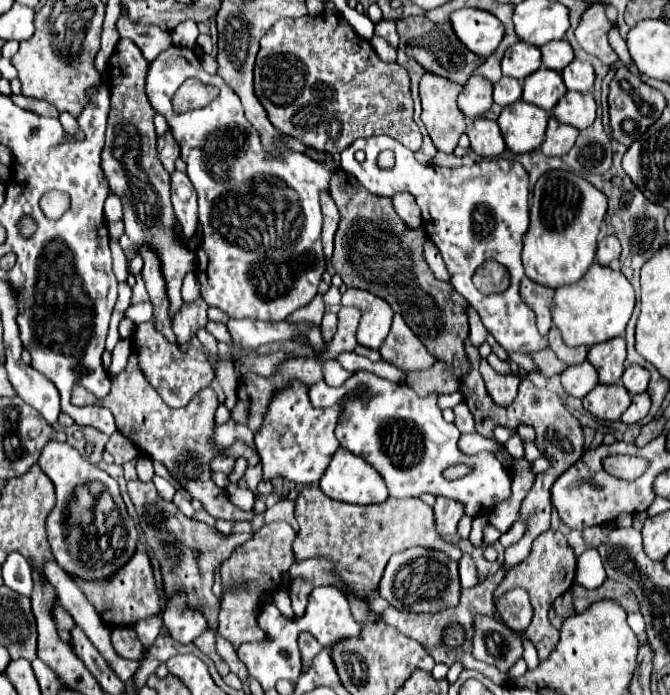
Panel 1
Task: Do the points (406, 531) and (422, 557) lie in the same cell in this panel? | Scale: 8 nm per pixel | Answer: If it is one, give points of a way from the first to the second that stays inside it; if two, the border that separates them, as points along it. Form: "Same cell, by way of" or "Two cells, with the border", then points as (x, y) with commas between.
Two cells, with the border (379, 591), (379, 581), (382, 579), (390, 558), (394, 554), (404, 552), (404, 550), (425, 546), (434, 550), (441, 550), (453, 561), (459, 563)

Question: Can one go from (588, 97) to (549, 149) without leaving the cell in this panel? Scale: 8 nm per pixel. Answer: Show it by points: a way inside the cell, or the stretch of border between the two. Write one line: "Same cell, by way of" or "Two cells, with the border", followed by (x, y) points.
Two cells, with the border (551, 114), (554, 115), (560, 122), (563, 122), (564, 124), (570, 124), (570, 126), (574, 126), (574, 128), (577, 128), (579, 131)

